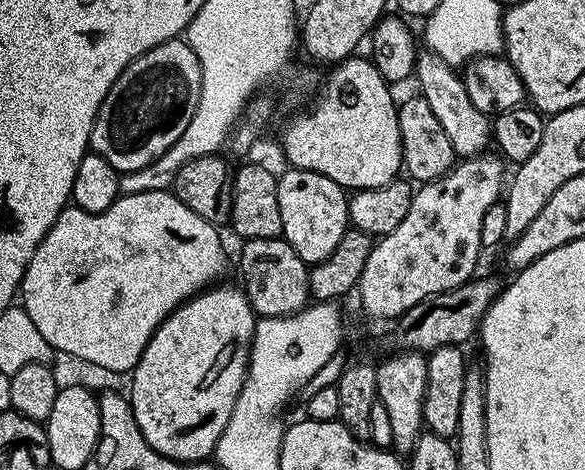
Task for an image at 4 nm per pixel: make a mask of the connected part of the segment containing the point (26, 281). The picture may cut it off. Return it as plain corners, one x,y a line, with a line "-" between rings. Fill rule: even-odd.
171,190
121,195
114,201
114,205
110,205
110,209
102,213
86,213
81,207
69,205
60,212
44,240
38,245
38,249
34,249
34,257
30,257
26,265
26,273
18,292
19,298
21,300
24,298
22,300
24,312
30,317
30,321
34,321
38,333
46,337
53,352
72,353
85,361
102,365
105,369
121,373
131,372
132,368
138,365
150,337
160,328
167,315
172,314
183,303
187,303
193,295
211,288
217,282
215,279
223,273
224,243
216,231
219,231
217,224
207,223
202,217
198,217
198,213
194,213
194,209
187,207
178,196
172,194

